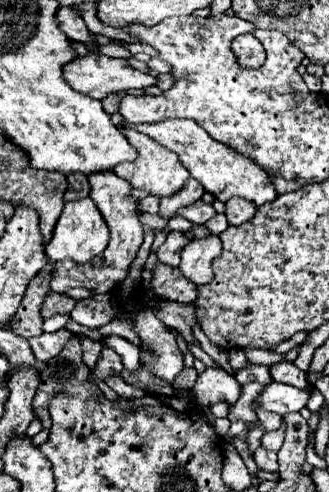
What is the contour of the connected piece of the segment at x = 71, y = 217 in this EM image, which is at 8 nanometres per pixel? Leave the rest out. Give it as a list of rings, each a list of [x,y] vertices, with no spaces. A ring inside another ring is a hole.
[[[83,198],[77,202],[67,202],[57,224],[55,224],[55,232],[53,238],[49,242],[49,246],[45,248],[45,254],[51,260],[57,258],[69,258],[75,264],[85,264],[89,260],[93,260],[97,254],[101,254],[109,244],[109,226],[105,224],[101,212],[97,210],[97,206],[93,204],[91,198]]]

